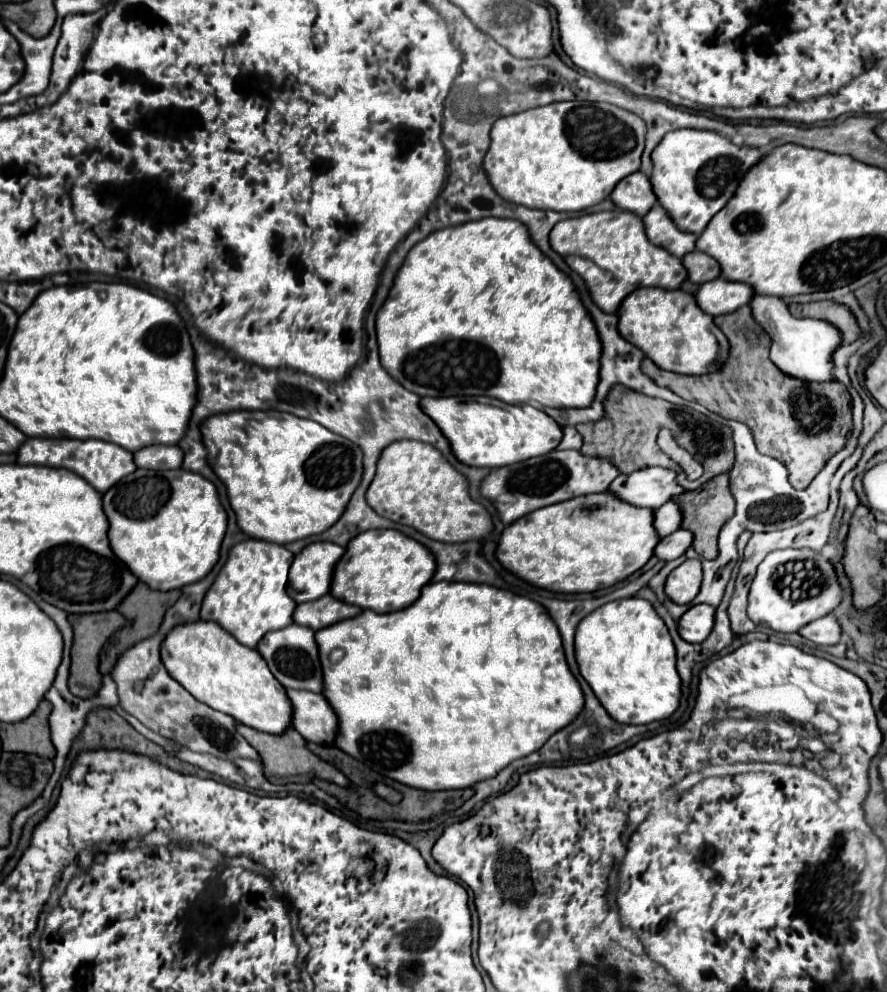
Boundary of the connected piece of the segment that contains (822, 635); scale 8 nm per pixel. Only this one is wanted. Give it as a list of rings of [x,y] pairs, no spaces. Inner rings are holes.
[[[810,548],[774,550],[758,566],[748,596],[748,616],[752,622],[766,624],[776,632],[800,632],[818,646],[834,646],[842,638],[842,628],[832,612],[842,604],[842,592],[844,588],[838,580],[836,568],[818,552]]]

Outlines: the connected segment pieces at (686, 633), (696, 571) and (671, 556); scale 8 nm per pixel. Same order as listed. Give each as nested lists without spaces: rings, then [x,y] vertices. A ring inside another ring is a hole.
[[[698,604],[692,606],[678,622],[678,630],[680,636],[686,642],[692,644],[700,644],[708,638],[708,634],[712,634],[714,628],[714,620],[716,620],[716,608],[708,606],[708,604]]]
[[[686,560],[666,578],[666,596],[676,604],[690,604],[702,586],[700,560]]]
[[[676,530],[676,534],[670,534],[668,538],[662,538],[654,550],[654,554],[660,560],[676,560],[680,556],[684,556],[684,552],[692,546],[694,534],[690,530]]]

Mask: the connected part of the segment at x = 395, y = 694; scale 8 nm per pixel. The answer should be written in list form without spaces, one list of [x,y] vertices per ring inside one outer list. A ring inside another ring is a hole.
[[[430,582],[424,586],[418,602],[400,612],[378,614],[364,610],[364,614],[360,614],[356,622],[340,622],[340,626],[330,626],[328,630],[316,632],[316,644],[324,666],[324,696],[328,698],[328,702],[332,702],[332,706],[336,706],[336,714],[340,714],[342,738],[338,742],[338,748],[348,752],[356,760],[368,764],[382,776],[430,792],[472,788],[476,782],[494,778],[510,762],[536,752],[540,746],[544,746],[544,742],[552,734],[556,734],[564,726],[570,726],[576,714],[580,714],[580,710],[584,708],[584,694],[580,690],[578,680],[568,668],[560,632],[556,630],[556,624],[548,616],[550,616],[548,610],[544,610],[544,606],[540,606],[538,602],[490,584]],[[334,652],[340,654],[336,662],[334,662]]]

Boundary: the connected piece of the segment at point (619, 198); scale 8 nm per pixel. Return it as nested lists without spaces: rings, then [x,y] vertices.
[[[636,172],[636,174],[630,174],[628,178],[618,182],[616,190],[612,192],[612,202],[618,208],[624,208],[638,216],[644,216],[650,212],[650,208],[658,200],[652,190],[650,178],[644,172]]]

